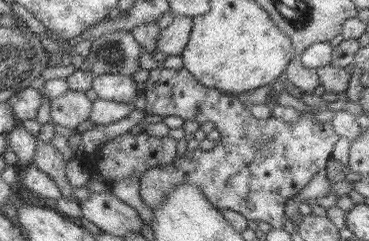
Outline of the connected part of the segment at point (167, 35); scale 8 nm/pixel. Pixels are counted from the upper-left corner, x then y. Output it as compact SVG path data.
M175 16L173 22L160 31L158 37L158 52L167 55L180 55L190 38L190 31L194 25L193 17Z

